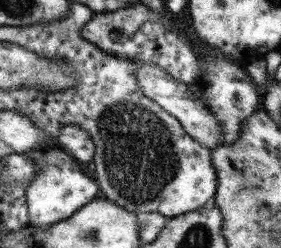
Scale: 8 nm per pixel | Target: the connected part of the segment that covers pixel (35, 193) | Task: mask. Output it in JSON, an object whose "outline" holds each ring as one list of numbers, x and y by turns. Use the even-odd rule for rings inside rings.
{"outline":[[50,144,25,153,37,164,35,177,25,186,25,202,30,226,44,228,49,224,59,223,76,212,81,206,98,198,94,179,86,177,78,168,78,162,60,146]]}

